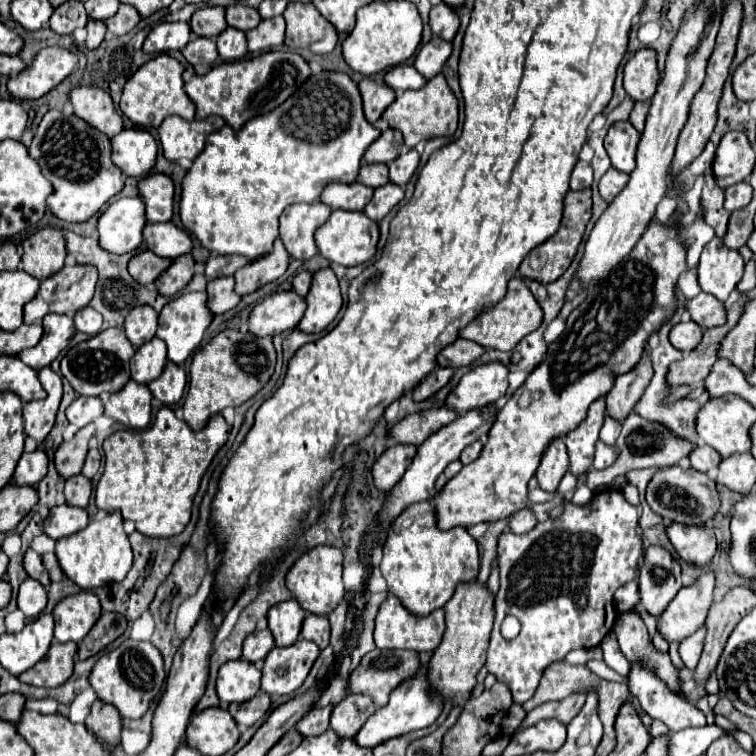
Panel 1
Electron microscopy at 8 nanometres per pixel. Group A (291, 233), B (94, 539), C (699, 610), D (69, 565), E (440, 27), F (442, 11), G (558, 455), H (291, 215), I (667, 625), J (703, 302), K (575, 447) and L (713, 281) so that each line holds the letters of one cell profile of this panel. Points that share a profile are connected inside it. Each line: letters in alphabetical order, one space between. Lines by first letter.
A H
B D
C I
E F
G
J
K
L

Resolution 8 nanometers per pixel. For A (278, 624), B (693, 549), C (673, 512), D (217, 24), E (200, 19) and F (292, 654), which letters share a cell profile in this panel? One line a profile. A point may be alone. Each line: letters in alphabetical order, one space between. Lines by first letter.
A
B
C
D E
F

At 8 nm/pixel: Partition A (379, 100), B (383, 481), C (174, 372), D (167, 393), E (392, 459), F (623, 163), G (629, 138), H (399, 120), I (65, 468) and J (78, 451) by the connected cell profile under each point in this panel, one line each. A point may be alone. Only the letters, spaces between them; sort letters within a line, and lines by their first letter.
A
B E
C D
F G
H
I J

